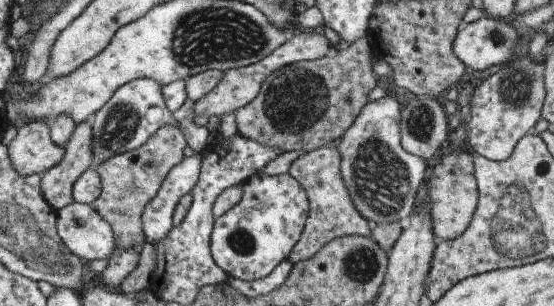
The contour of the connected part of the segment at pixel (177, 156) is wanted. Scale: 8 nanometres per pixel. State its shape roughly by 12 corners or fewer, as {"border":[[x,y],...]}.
{"border":[[159,127],[94,163],[89,203],[119,250],[141,247],[141,215],[187,146]]}

